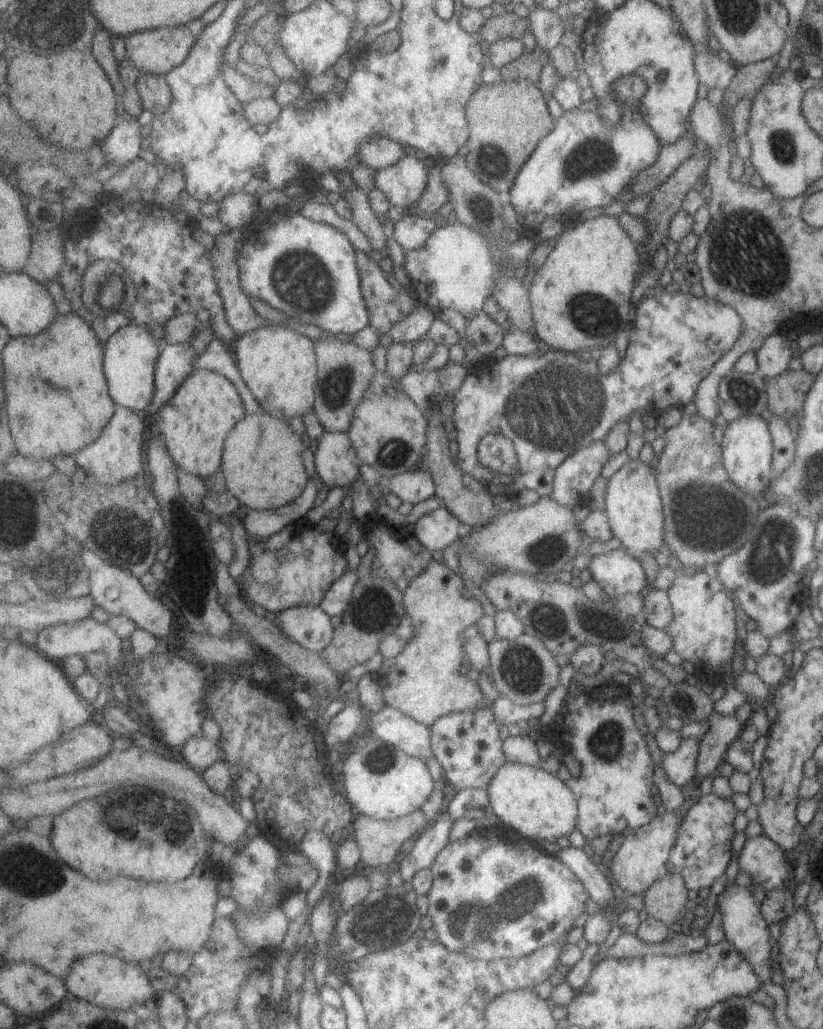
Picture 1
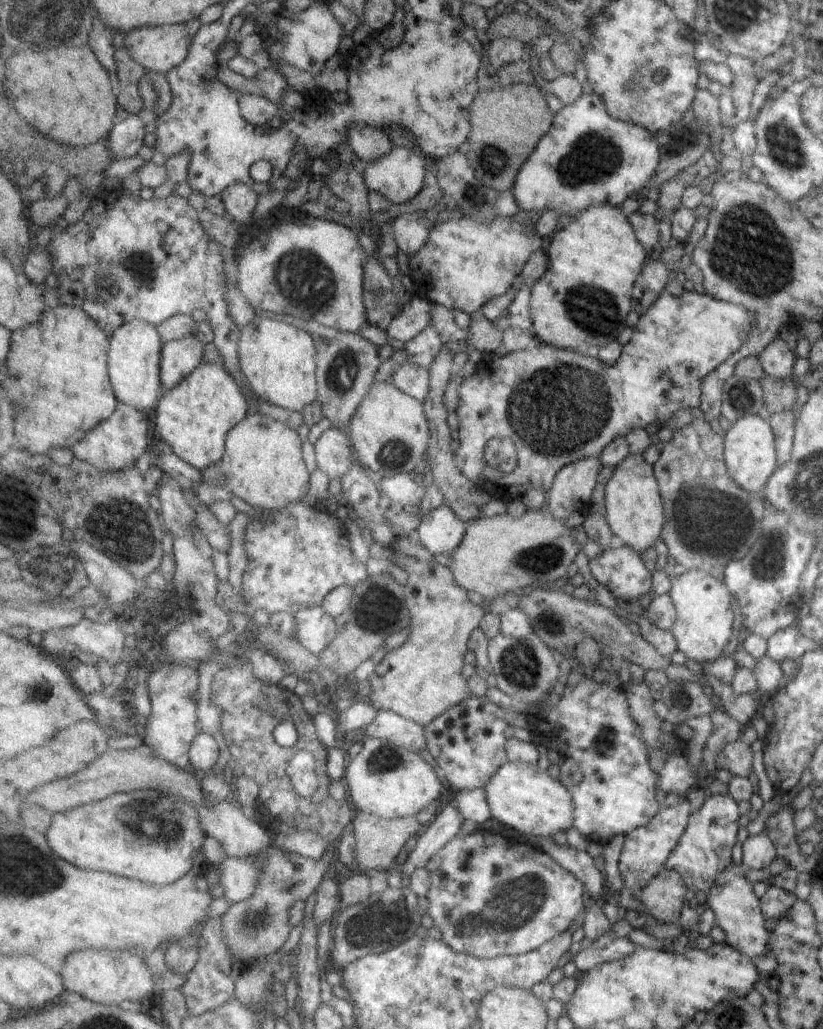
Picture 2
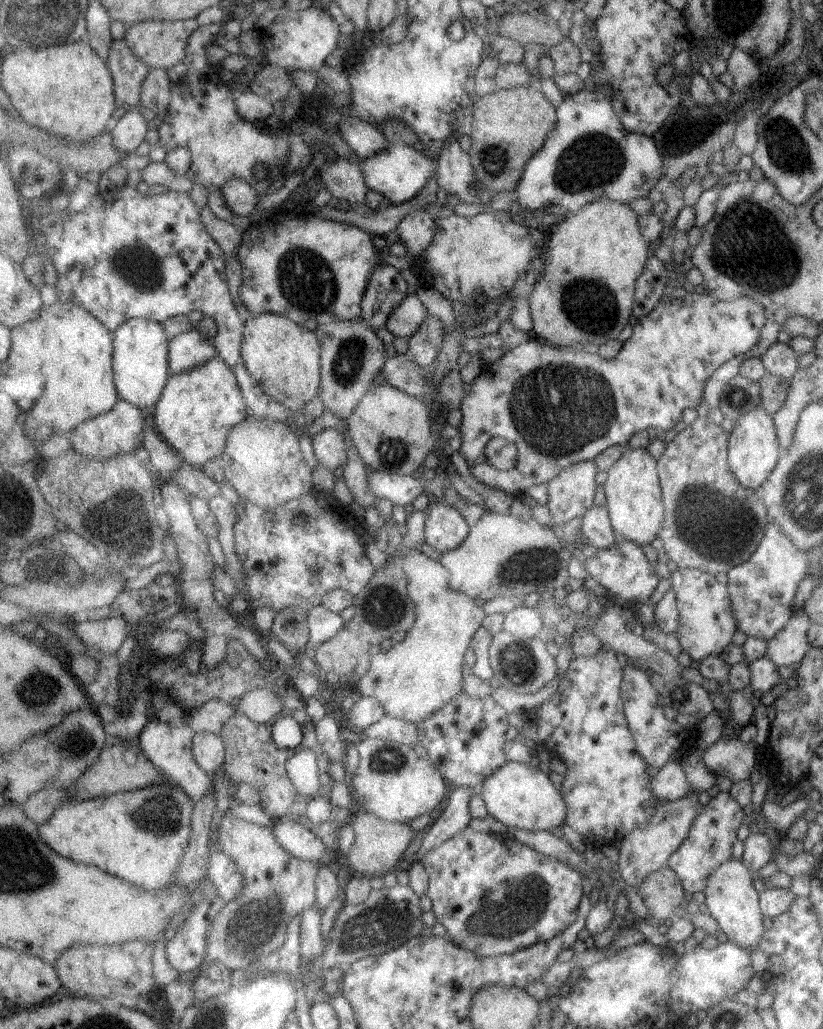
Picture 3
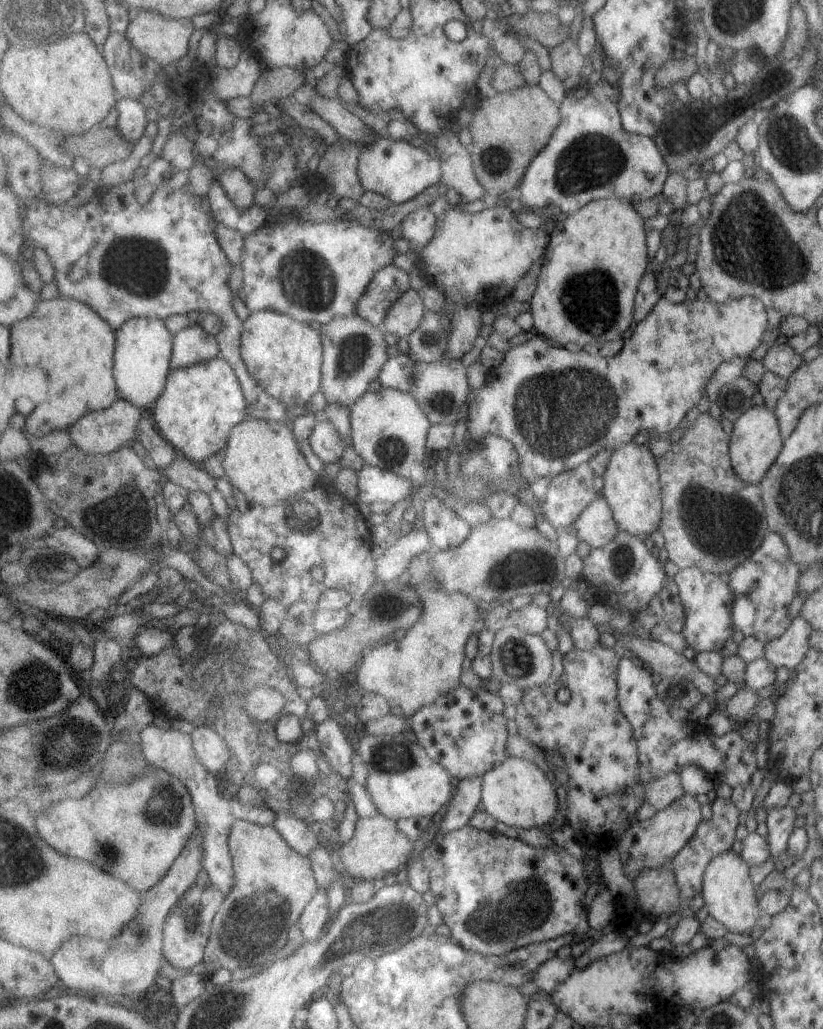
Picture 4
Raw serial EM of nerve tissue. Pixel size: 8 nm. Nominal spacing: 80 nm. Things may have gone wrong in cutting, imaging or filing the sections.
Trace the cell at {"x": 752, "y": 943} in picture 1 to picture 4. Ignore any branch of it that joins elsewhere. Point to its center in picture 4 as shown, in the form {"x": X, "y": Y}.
{"x": 730, "y": 894}

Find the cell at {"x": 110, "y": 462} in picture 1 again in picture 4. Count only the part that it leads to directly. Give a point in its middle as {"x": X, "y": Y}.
{"x": 102, "y": 432}

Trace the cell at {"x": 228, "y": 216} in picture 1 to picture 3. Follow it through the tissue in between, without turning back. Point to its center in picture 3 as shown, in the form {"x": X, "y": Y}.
{"x": 242, "y": 198}

